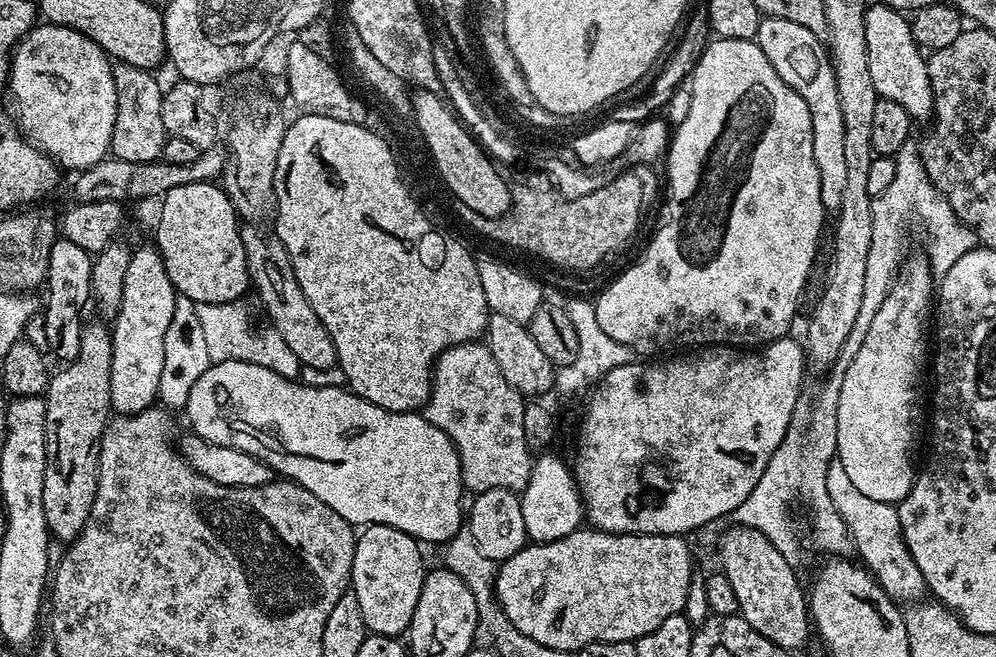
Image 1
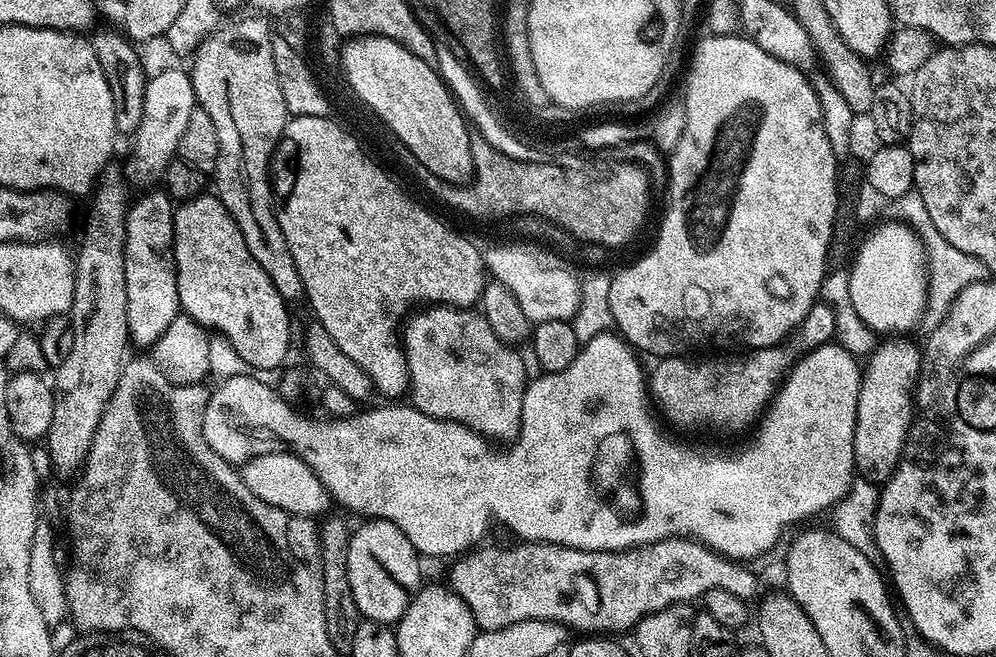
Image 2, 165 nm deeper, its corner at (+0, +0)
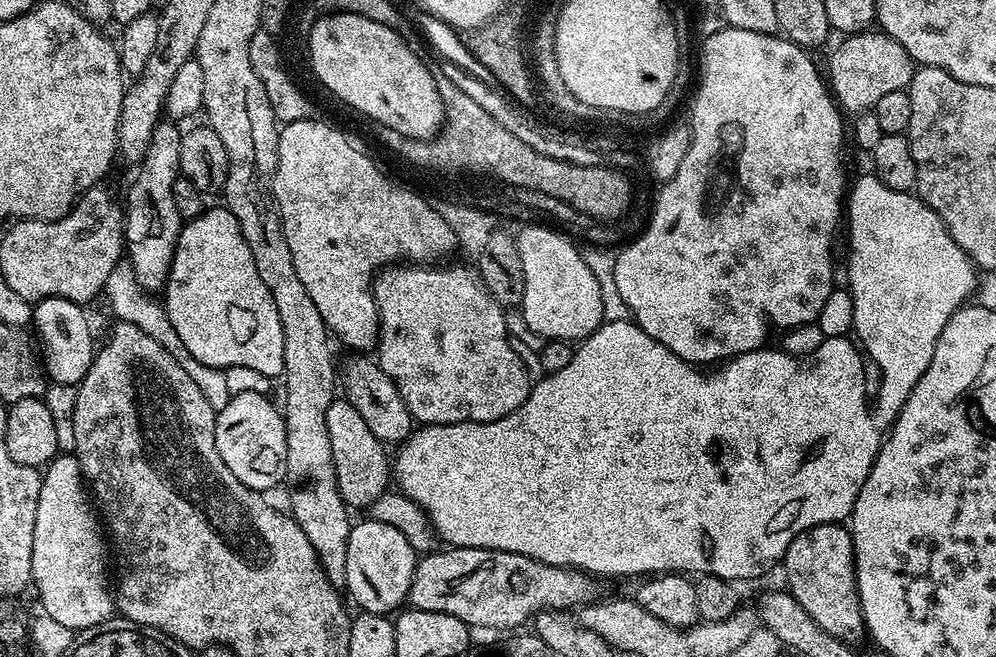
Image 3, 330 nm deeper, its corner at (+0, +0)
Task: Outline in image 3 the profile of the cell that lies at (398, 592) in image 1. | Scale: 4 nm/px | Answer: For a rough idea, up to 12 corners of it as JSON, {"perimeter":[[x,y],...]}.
{"perimeter":[[353,523],[344,588],[357,609],[395,613],[418,554],[394,526]]}

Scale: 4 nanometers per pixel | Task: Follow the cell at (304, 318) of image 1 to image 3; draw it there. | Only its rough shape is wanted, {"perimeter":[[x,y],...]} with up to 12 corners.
{"perimeter":[[375,359],[342,364],[342,392],[370,434],[399,445],[414,421]]}

